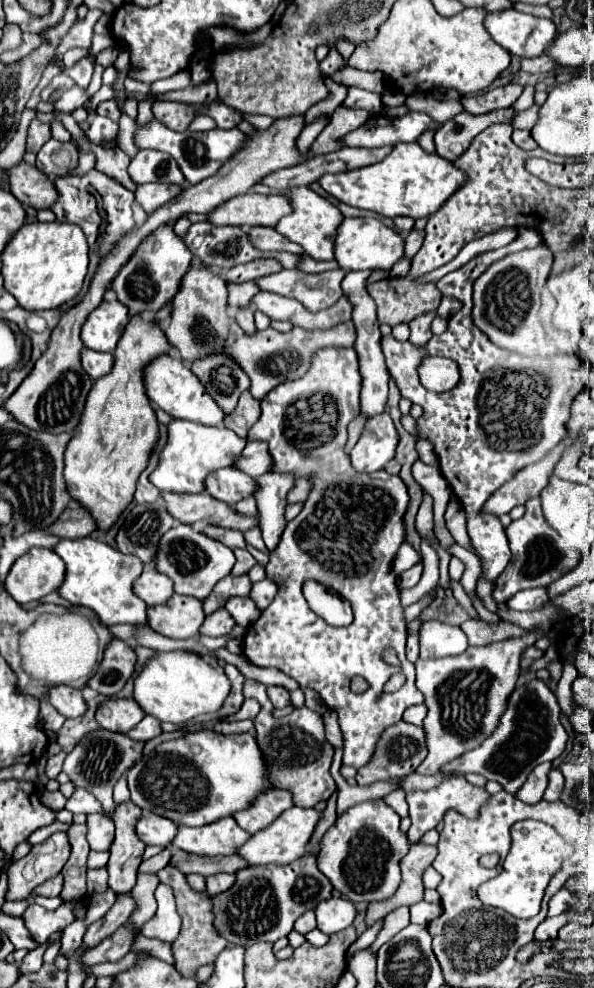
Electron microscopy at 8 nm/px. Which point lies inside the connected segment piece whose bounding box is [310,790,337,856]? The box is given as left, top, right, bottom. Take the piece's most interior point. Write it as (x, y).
(329, 815)

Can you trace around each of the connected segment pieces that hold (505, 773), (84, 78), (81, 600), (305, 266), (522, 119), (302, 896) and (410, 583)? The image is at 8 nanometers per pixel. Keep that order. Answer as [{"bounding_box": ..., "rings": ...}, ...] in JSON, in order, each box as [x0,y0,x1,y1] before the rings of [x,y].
[{"bounding_box":[443,678,567,794],"rings":[[[529,678],[527,682],[517,684],[513,694],[509,696],[509,704],[505,714],[499,720],[499,726],[495,728],[495,734],[489,736],[479,748],[461,754],[451,764],[443,766],[443,772],[475,772],[481,776],[503,778],[503,790],[513,794],[519,792],[527,776],[533,772],[533,768],[541,762],[555,760],[565,750],[567,734],[559,722],[559,704],[555,694],[545,686],[539,678]]]},{"bounding_box":[63,54,95,88],"rings":[[[87,54],[85,58],[81,58],[77,64],[73,64],[71,68],[63,70],[63,74],[71,76],[75,80],[77,86],[83,86],[87,88],[89,82],[91,82],[91,74],[93,74],[93,68],[95,68],[95,58],[91,54]]]},{"bounding_box":[53,538,147,624],"rings":[[[93,538],[61,540],[53,548],[65,562],[65,582],[59,594],[79,606],[87,606],[97,612],[103,624],[147,624],[147,604],[133,592],[133,582],[143,572],[143,562],[137,556],[123,554],[117,548]]]},{"bounding_box":[299,256,339,274],"rings":[[[303,256],[303,264],[299,264],[299,268],[305,272],[311,272],[311,274],[319,274],[319,272],[335,270],[339,268],[339,264],[336,260],[318,261],[309,258],[309,256]]]},{"bounding_box":[513,104,539,130],"rings":[[[533,104],[531,108],[527,108],[525,112],[517,114],[517,118],[513,120],[513,128],[525,128],[525,130],[531,130],[535,126],[535,122],[539,120],[539,108],[537,104]]]},{"bounding_box":[211,854,333,946],"rings":[[[305,854],[287,866],[247,866],[241,872],[235,872],[235,884],[227,892],[211,896],[211,912],[215,912],[215,930],[223,938],[227,938],[231,946],[277,942],[293,930],[293,922],[301,914],[313,910],[321,900],[331,898],[331,890],[333,886],[319,872],[313,854]]]},{"bounding_box":[399,562,423,588],"rings":[[[421,562],[415,564],[415,566],[411,566],[407,572],[403,572],[403,574],[399,576],[399,586],[401,586],[401,588],[413,588],[413,586],[419,582],[421,572],[423,572],[423,564],[421,564]]]}]

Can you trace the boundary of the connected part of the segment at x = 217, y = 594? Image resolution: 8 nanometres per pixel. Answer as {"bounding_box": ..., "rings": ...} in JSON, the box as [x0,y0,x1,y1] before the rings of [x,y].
{"bounding_box":[203,576,251,614],"rings":[[[227,576],[219,580],[219,584],[215,584],[215,588],[211,590],[211,596],[203,600],[203,610],[205,614],[211,614],[225,604],[227,596],[249,596],[249,592],[251,582],[247,576]]]}

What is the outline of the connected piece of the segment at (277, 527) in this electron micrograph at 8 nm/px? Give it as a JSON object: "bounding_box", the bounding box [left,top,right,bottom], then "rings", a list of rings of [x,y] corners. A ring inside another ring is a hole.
{"bounding_box":[255,472,297,550],"rings":[[[269,472],[257,478],[259,492],[255,494],[259,506],[259,528],[263,534],[263,542],[269,550],[273,550],[281,538],[283,528],[287,526],[285,506],[287,492],[295,486],[297,476],[279,476],[279,472]]]}

